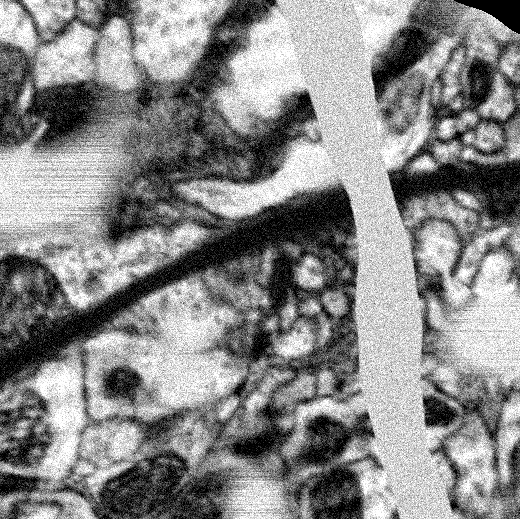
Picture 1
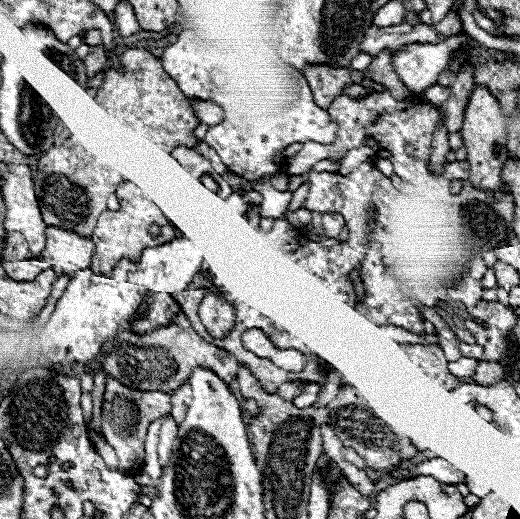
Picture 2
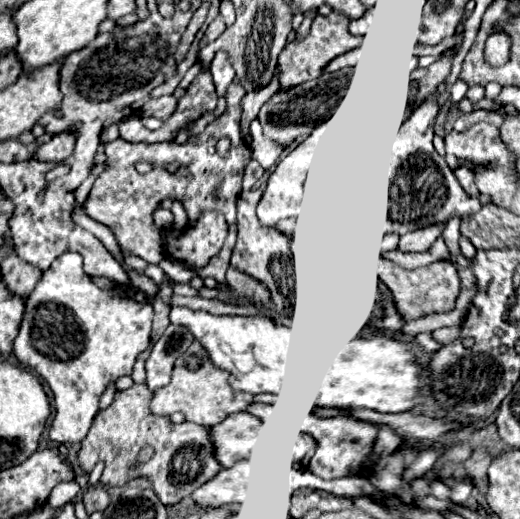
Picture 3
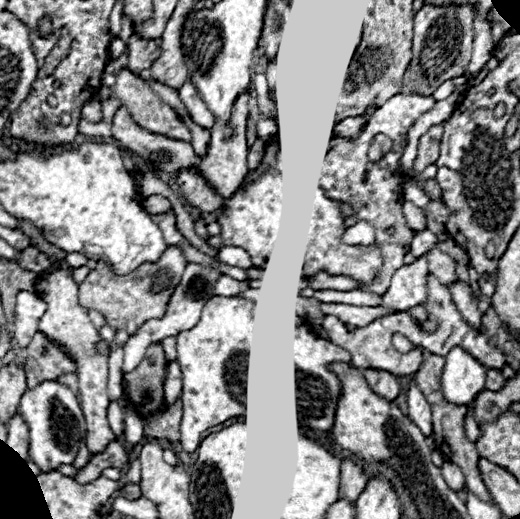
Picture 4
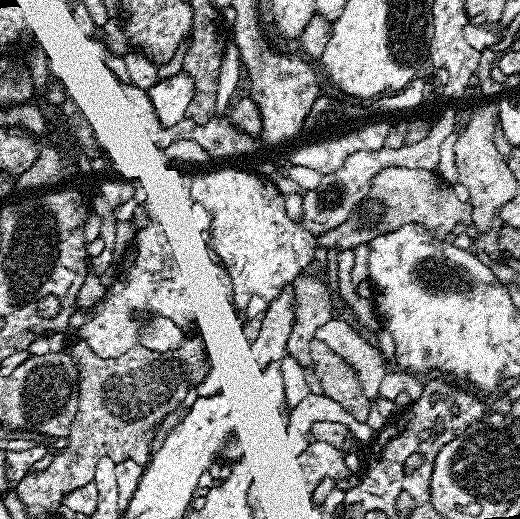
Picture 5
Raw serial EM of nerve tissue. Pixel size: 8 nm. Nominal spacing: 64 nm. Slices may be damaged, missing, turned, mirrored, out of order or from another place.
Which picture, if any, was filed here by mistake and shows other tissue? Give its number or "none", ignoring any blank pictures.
1

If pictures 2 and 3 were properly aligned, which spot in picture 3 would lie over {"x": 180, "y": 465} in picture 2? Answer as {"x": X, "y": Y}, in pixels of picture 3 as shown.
{"x": 418, "y": 218}

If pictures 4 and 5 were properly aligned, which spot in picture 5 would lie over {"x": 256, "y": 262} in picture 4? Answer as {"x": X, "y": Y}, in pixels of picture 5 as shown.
{"x": 278, "y": 201}

